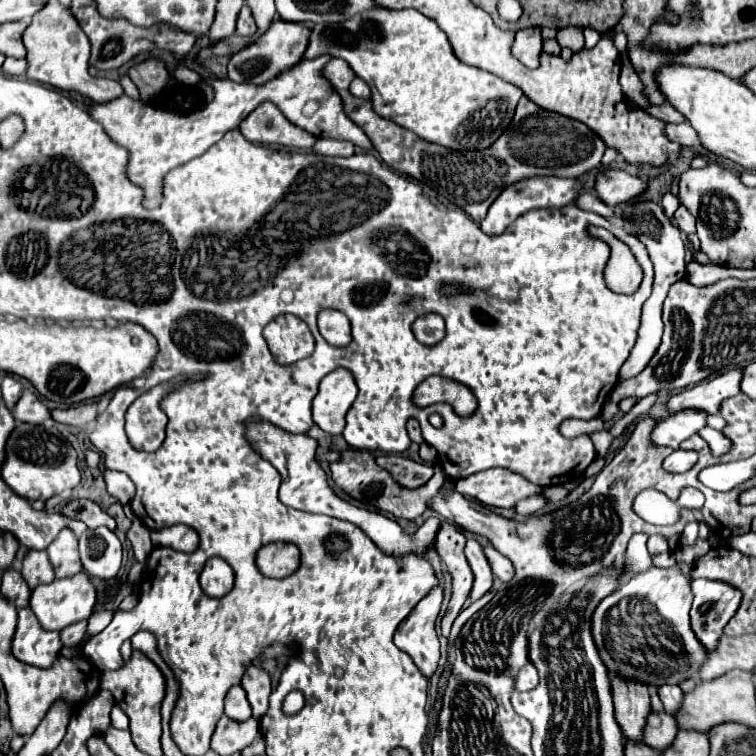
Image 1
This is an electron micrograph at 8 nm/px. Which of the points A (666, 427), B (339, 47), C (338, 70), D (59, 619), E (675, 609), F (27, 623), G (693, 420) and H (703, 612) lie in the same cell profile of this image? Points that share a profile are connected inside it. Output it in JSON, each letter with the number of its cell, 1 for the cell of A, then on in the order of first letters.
{"A":1,"B":2,"C":3,"D":4,"E":5,"F":6,"G":1,"H":7}

